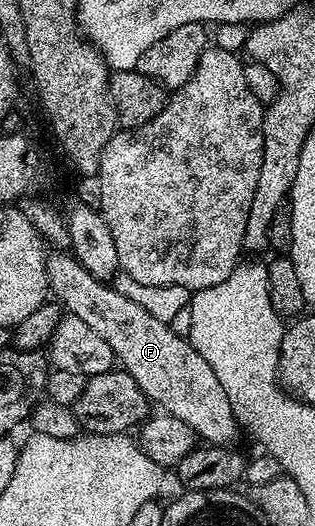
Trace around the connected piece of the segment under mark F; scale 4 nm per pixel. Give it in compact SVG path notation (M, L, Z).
M70 253L48 254L47 285L66 314L81 317L93 333L105 337L118 366L137 381L141 393L145 393L154 406L156 403L160 412L185 421L204 444L211 445L213 440L223 439L223 427L227 427L223 419L227 419L227 415L235 416L225 397L225 389L221 389L221 381L217 381L213 369L209 369L209 361L194 351L190 342L176 333L174 326L162 323L115 291L114 286L96 279Z

